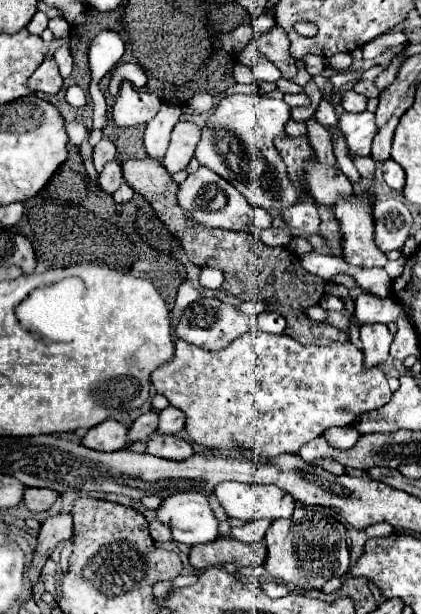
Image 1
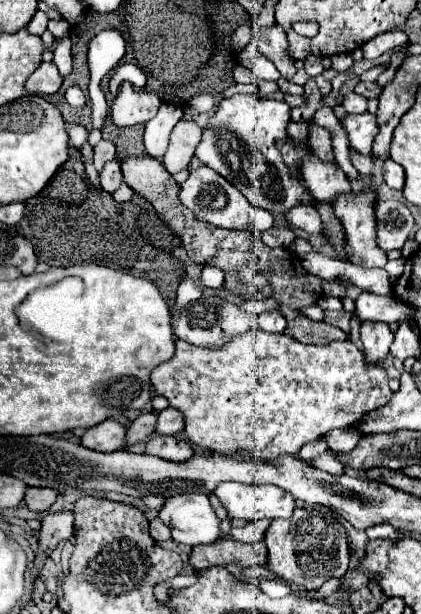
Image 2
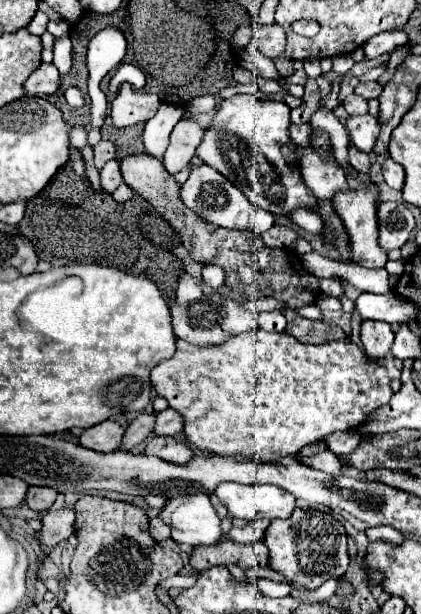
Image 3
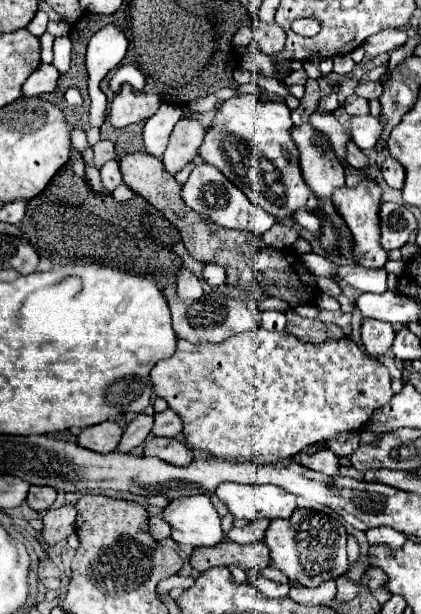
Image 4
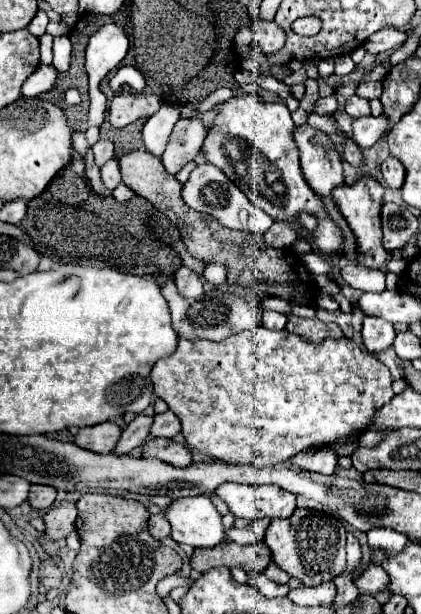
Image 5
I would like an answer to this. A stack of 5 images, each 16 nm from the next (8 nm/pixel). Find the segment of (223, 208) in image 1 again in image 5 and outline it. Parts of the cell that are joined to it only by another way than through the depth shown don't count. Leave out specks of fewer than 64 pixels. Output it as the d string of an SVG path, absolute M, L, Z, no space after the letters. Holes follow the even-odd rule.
M210 162L194 168L188 182L184 184L182 198L190 208L204 212L208 216L214 216L216 220L220 220L220 224L234 228L234 230L248 230L248 232L254 232L254 234L264 234L274 224L274 220L270 216L266 216L260 208L250 204L246 194L240 192L240 188L234 186L232 180L228 180L228 176L218 166L214 166Z

